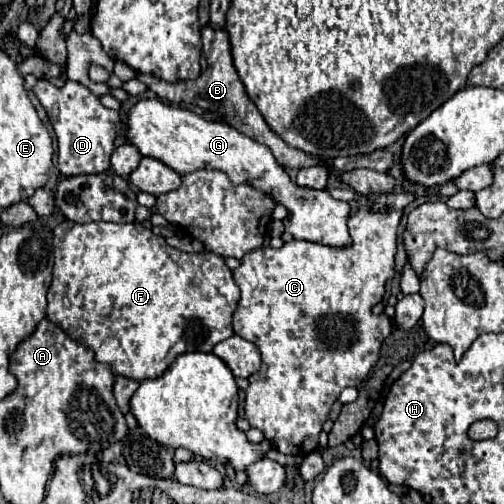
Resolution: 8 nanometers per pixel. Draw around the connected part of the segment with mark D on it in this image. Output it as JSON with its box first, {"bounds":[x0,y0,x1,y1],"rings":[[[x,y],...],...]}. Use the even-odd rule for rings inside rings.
{"bounds":[34,79,120,175],"rings":[[[38,79],[34,85],[34,95],[49,115],[56,141],[58,141],[58,169],[62,175],[80,173],[102,173],[110,169],[110,155],[114,151],[114,141],[118,135],[120,113],[104,107],[100,97],[96,97],[88,87],[78,81],[66,81],[58,88],[48,79]]]}

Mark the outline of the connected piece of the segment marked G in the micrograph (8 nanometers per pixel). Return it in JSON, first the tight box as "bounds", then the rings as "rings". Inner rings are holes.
{"bounds":[128,99,352,249],"rings":[[[142,99],[130,109],[128,141],[134,147],[138,147],[142,155],[148,155],[166,163],[180,175],[186,175],[198,169],[218,169],[218,171],[224,171],[234,185],[250,183],[254,189],[262,191],[264,195],[274,199],[278,205],[284,205],[288,209],[284,227],[294,239],[314,241],[314,243],[338,247],[338,249],[350,247],[352,243],[348,227],[346,227],[346,221],[350,217],[350,203],[332,197],[328,187],[326,189],[298,187],[290,179],[286,169],[278,165],[270,147],[250,139],[248,135],[242,135],[238,129],[226,123],[206,121],[188,109],[172,107],[158,99]]]}

